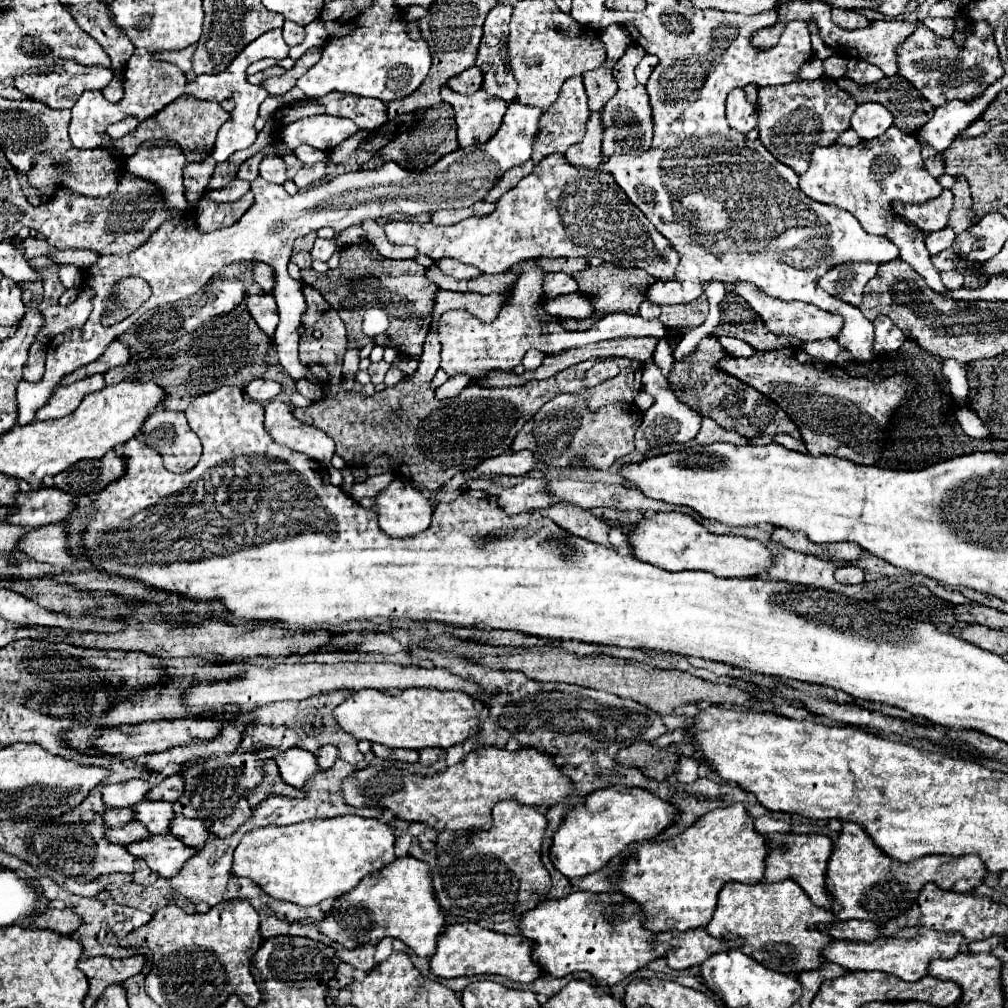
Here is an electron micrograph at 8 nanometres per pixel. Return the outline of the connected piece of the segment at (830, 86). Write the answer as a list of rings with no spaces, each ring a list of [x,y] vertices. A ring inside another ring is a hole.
[[[830,77],[814,81],[792,81],[776,87],[758,89],[758,131],[762,145],[784,165],[796,173],[806,173],[810,153],[820,145],[834,145],[836,137],[850,129],[850,117],[856,109],[856,101]]]

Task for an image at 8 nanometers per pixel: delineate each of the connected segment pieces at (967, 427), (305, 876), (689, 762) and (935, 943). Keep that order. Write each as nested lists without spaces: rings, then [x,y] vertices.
[[[960,407],[958,413],[956,413],[956,419],[962,427],[962,431],[968,435],[968,437],[988,437],[988,431],[984,427],[984,423],[980,421],[980,417],[970,411],[968,407]]]
[[[356,815],[254,829],[236,847],[232,873],[252,879],[274,899],[304,907],[318,905],[324,899],[334,899],[354,889],[368,873],[394,861],[394,839],[394,829],[386,823]]]
[[[682,757],[680,761],[678,761],[678,765],[676,765],[676,771],[674,771],[674,775],[676,775],[676,779],[680,781],[680,783],[692,783],[692,781],[696,781],[698,779],[698,761],[696,759],[690,759],[690,757]]]
[[[922,925],[900,929],[898,933],[890,937],[878,937],[870,943],[864,941],[830,941],[822,949],[822,957],[830,963],[836,963],[844,967],[846,971],[882,971],[896,975],[904,981],[918,981],[928,975],[928,965],[932,959],[952,959],[958,955],[960,943],[964,939],[960,933],[946,933],[946,931],[934,931],[926,929]]]

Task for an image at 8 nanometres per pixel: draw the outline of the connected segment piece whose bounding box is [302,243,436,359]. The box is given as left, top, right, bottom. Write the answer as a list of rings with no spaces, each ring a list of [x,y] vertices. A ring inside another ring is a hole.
[[[362,243],[362,245],[346,245],[340,253],[340,265],[334,271],[326,271],[326,273],[316,273],[314,269],[302,269],[302,281],[312,285],[316,291],[320,291],[320,295],[340,313],[342,321],[346,323],[348,329],[348,341],[354,343],[354,339],[362,339],[362,317],[368,309],[372,307],[380,307],[380,309],[388,309],[388,317],[390,317],[390,327],[386,329],[384,335],[378,335],[378,339],[370,339],[370,341],[378,341],[384,347],[394,347],[398,349],[400,355],[404,357],[420,357],[422,355],[422,343],[424,337],[428,333],[428,325],[430,325],[430,313],[434,307],[434,285],[426,281],[426,269],[422,265],[418,265],[414,259],[406,259],[406,261],[392,261],[382,257],[370,243]]]

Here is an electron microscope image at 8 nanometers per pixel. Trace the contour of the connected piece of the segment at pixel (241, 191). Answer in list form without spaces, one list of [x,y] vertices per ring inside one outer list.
[[[234,178],[230,184],[224,189],[206,191],[204,195],[210,197],[216,203],[230,203],[230,201],[238,201],[242,195],[246,195],[250,191],[250,183],[242,181],[242,179]]]

